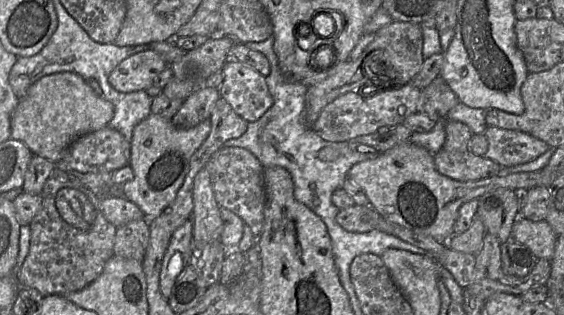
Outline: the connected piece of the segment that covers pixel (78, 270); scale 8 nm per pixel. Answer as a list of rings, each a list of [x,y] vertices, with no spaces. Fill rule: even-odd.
[[[55,168],[53,170],[51,176],[45,182],[43,191],[41,193],[41,197],[42,197],[42,204],[40,210],[29,224],[31,230],[29,251],[21,268],[17,272],[17,280],[19,286],[37,289],[43,296],[47,296],[50,294],[63,295],[66,293],[79,291],[85,288],[86,286],[88,286],[90,283],[92,283],[102,273],[107,261],[112,256],[114,256],[114,239],[115,239],[117,227],[112,223],[110,223],[104,217],[100,207],[100,198],[96,196],[90,189],[88,189],[83,184],[81,184],[79,180],[77,180],[70,174],[61,171],[58,168]]]

